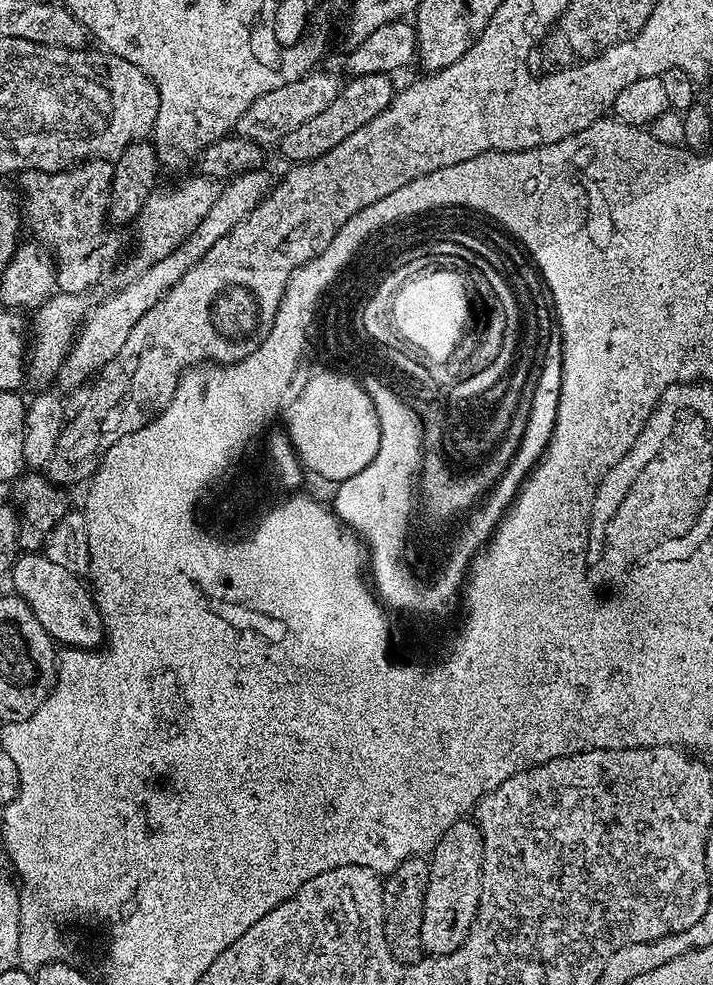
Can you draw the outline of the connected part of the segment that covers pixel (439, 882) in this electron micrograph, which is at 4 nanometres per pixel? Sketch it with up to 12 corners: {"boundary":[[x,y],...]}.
{"boundary":[[461,818],[431,849],[421,942],[459,948],[476,921],[484,833]]}

